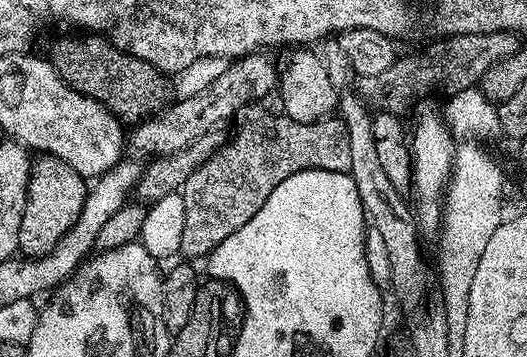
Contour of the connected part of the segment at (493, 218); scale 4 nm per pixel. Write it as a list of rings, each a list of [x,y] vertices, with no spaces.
[[[471,139],[468,143],[460,142],[455,149],[455,163],[451,166],[451,180],[442,198],[443,222],[438,232],[439,259],[443,264],[437,271],[437,287],[443,291],[459,291],[466,293],[473,285],[473,276],[477,274],[477,265],[481,261],[481,253],[485,253],[485,245],[489,245],[489,237],[497,233],[499,224],[505,218],[503,212],[503,171],[499,163],[478,143]]]

